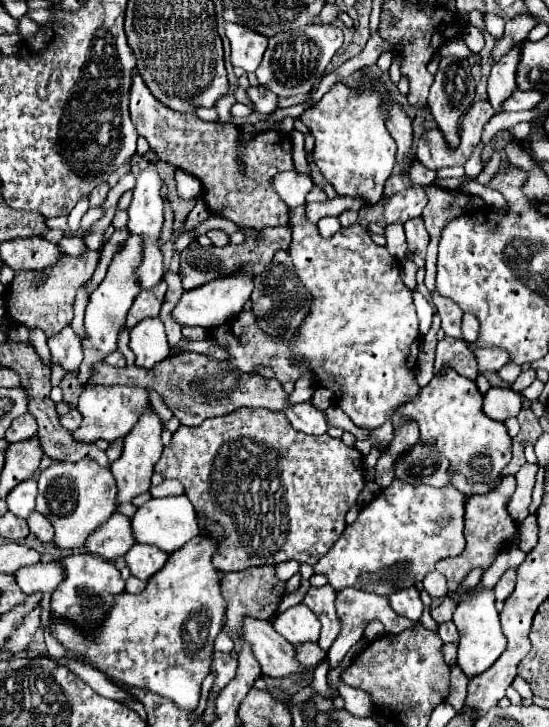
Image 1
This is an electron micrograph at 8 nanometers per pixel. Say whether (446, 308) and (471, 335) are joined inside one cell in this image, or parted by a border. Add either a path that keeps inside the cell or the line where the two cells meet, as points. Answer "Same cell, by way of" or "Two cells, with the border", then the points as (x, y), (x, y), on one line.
Two cells, with the border (464, 313), (462, 320), (462, 333), (465, 338), (465, 341)

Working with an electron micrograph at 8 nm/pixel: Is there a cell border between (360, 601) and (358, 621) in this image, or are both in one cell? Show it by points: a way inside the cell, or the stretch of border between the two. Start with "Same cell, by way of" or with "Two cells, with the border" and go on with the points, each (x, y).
Same cell, by way of (359, 611)

